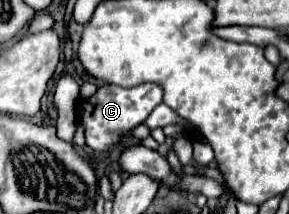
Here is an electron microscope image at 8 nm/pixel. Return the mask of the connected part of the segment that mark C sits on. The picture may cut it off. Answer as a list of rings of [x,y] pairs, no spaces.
[[[142,83],[130,89],[118,85],[102,85],[90,99],[80,99],[76,103],[78,123],[84,127],[86,145],[92,151],[106,153],[122,143],[122,139],[130,137],[130,131],[144,123],[144,119],[152,113],[156,105],[162,103],[162,89],[156,83]]]

